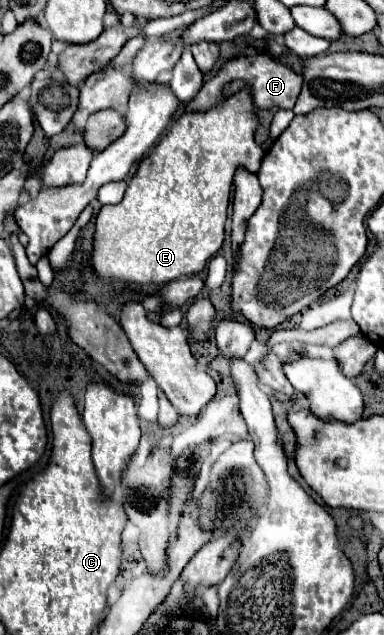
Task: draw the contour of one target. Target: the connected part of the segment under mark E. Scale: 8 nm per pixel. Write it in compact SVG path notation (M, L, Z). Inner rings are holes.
M244 81L224 85L222 99L204 113L184 113L160 137L152 151L142 159L124 199L118 205L104 205L96 219L94 267L102 279L118 279L138 285L164 285L182 275L200 273L208 259L216 255L224 239L226 209L230 185L238 169L258 173L264 151L256 145L254 133L258 115L254 109L252 89Z

